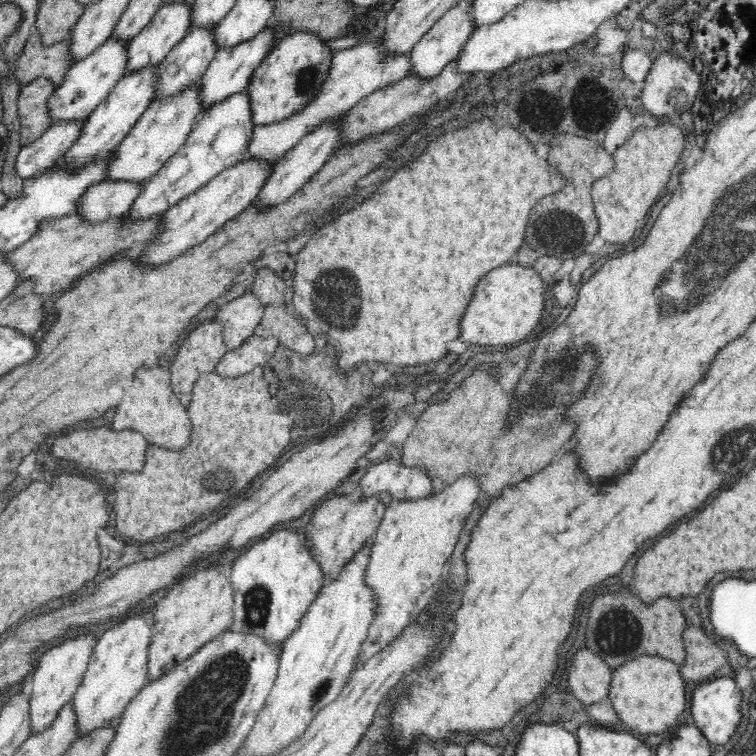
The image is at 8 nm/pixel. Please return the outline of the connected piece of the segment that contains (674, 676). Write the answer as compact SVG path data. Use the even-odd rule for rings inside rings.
M640 655L612 670L608 698L619 720L635 734L660 734L674 726L678 716L686 710L685 679L680 676L679 665L665 658Z

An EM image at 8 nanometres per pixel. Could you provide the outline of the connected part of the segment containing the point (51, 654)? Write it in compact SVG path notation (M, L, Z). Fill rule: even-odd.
M90 630L50 648L46 654L42 652L42 656L36 662L34 676L28 677L28 683L32 689L30 694L31 734L39 733L40 730L48 727L53 718L56 718L57 712L76 694L88 668L94 646L96 646L96 638L94 638L94 632Z

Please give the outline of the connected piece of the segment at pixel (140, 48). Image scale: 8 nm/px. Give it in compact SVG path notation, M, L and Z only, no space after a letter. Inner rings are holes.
M168 3L162 5L148 23L134 38L131 38L127 46L127 63L125 64L124 75L136 73L138 70L148 69L148 66L159 65L167 54L176 46L182 38L190 34L189 26L191 20L190 3Z

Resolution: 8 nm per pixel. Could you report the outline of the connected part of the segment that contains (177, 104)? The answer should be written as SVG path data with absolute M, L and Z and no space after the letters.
M199 82L192 84L190 88L168 96L168 98L158 98L149 104L149 107L142 113L142 116L131 128L128 136L115 148L111 161L108 162L106 179L108 181L127 181L127 182L147 182L154 176L164 163L186 142L193 130L196 120L202 114L199 100Z

